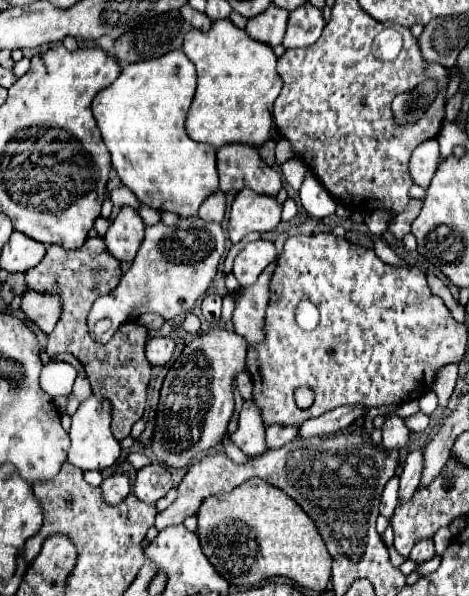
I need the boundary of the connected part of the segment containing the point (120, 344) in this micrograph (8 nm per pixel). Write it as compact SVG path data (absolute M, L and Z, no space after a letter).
M88 237L86 243L76 251L66 251L60 245L48 247L44 259L26 271L26 287L32 291L44 293L58 293L62 297L64 309L62 317L56 323L54 331L48 335L46 353L50 357L60 353L72 353L88 373L92 391L112 401L112 433L114 437L124 439L130 435L132 425L142 419L148 399L148 385L150 385L150 363L144 355L144 345L148 331L142 325L126 323L118 329L118 333L106 343L100 345L90 339L86 333L86 313L90 311L92 301L98 295L112 291L122 277L120 261L116 261L104 247L100 237Z

